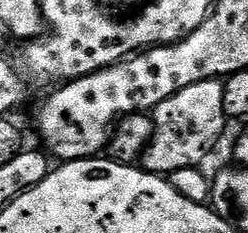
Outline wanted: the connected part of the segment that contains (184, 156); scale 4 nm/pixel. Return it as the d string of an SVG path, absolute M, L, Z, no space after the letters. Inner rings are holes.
M218 78L192 84L176 96L168 96L152 112L154 129L140 154L140 166L152 174L168 176L180 168L201 167L210 146L218 142L222 129L228 125L224 112L224 85Z

